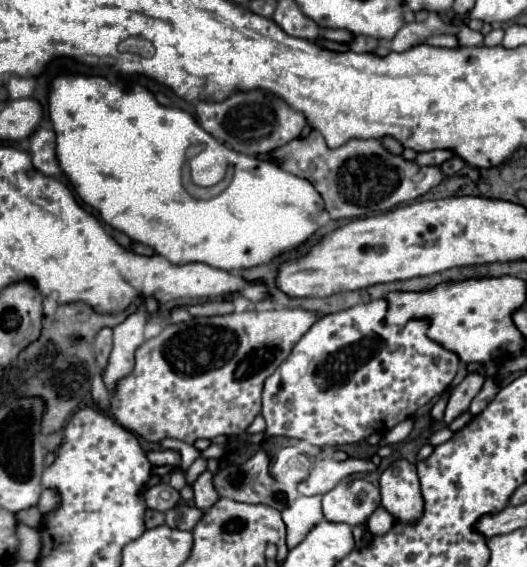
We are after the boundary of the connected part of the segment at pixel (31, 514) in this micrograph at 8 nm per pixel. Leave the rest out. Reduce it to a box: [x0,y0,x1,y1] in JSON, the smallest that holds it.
[17,507,41,527]

